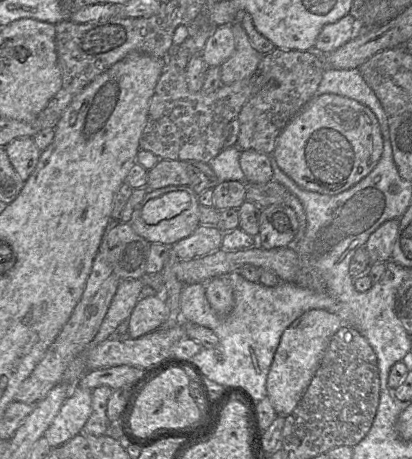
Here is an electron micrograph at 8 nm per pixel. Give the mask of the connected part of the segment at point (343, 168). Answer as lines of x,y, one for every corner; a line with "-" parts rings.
337,94
313,97
281,131
273,156
279,168
301,188
326,195
339,194
366,177
383,152
375,114
365,105

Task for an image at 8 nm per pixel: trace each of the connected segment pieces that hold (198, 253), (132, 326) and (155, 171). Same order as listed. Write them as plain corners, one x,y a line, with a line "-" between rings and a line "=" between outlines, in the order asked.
199,225
188,237
171,246
179,260
191,260
205,256
221,248
223,232
215,226
=
162,294
138,300
129,317
128,336
136,339
156,331
165,322
167,316
168,308
=
160,160
148,170
146,187
156,190
167,186
190,186
192,166
187,161

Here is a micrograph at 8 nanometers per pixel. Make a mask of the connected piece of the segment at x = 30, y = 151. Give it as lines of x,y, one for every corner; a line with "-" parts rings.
31,137
17,138
4,148
13,168
25,182
37,166
40,149

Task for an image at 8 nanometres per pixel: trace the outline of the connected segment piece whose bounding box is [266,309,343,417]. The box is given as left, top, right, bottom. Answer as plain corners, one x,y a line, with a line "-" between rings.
323,309
306,311
283,332
266,381
267,397
277,416
287,417
309,387
334,334
343,325
335,314

